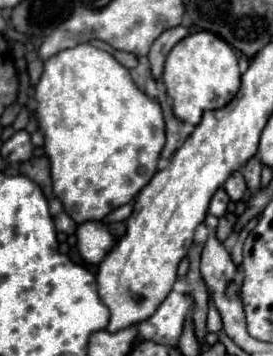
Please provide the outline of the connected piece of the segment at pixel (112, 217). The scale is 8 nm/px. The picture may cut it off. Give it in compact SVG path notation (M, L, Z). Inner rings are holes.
M127 203L127 205L115 209L113 213L109 213L109 217L105 219L105 223L111 223L111 221L125 221L125 219L131 215L131 211L133 211L133 203Z

